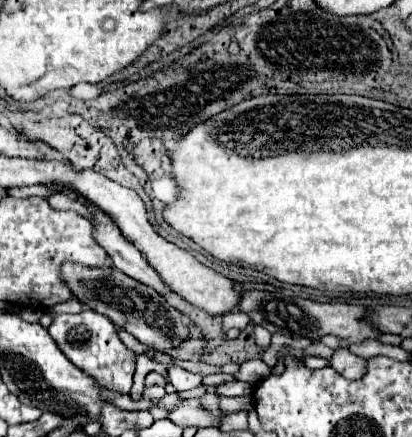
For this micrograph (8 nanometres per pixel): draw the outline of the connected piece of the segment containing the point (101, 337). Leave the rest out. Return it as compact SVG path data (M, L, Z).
M83 310L79 314L53 316L49 332L53 334L53 338L59 344L61 352L77 368L91 374L99 382L99 386L114 390L120 394L130 393L137 354L121 344L119 336L117 336L117 326L107 316L97 314L93 310Z

